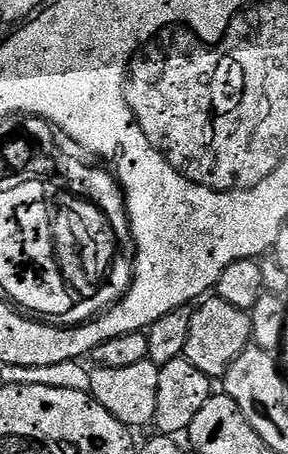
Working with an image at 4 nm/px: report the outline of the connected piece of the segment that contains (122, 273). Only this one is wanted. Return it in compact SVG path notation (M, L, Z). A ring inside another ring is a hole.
M61 156L50 157L46 165L49 166L49 175L58 176L72 195L79 196L91 204L97 205L106 214L106 220L113 226L114 230L116 258L102 284L95 290L97 292L83 302L81 300L76 301L69 312L55 318L58 327L75 327L96 318L101 312L106 312L108 308L123 300L123 296L130 290L135 277L136 240L132 234L131 221L128 218L127 198L124 190L108 167L99 164L91 166L69 156L63 158Z

